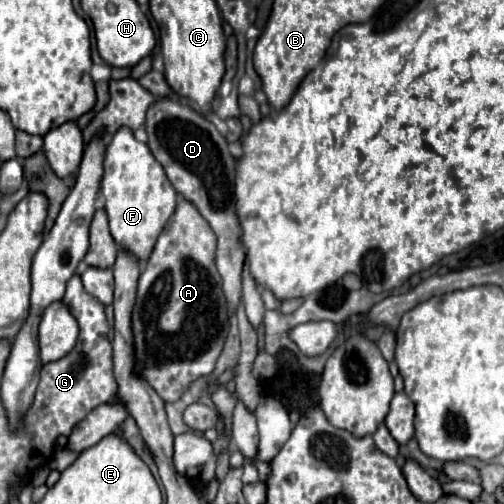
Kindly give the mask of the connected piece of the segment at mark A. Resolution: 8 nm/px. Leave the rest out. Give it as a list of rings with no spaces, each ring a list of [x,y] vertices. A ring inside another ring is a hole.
[[[184,200],[142,268],[132,310],[134,374],[142,376],[164,402],[176,402],[194,380],[212,374],[228,338],[230,310],[222,296],[214,252],[216,236],[210,224]]]

